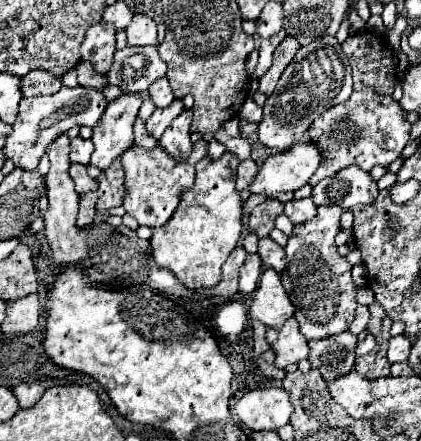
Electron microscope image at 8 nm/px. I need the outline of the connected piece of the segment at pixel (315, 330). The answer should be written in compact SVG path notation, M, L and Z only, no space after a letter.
M318 206L318 214L294 226L292 236L286 244L286 270L282 272L282 286L286 288L292 304L296 306L294 318L300 324L302 336L308 340L326 338L350 328L356 312L356 286L350 278L352 266L344 256L338 254L334 244L334 236L340 230L340 214L338 206Z

